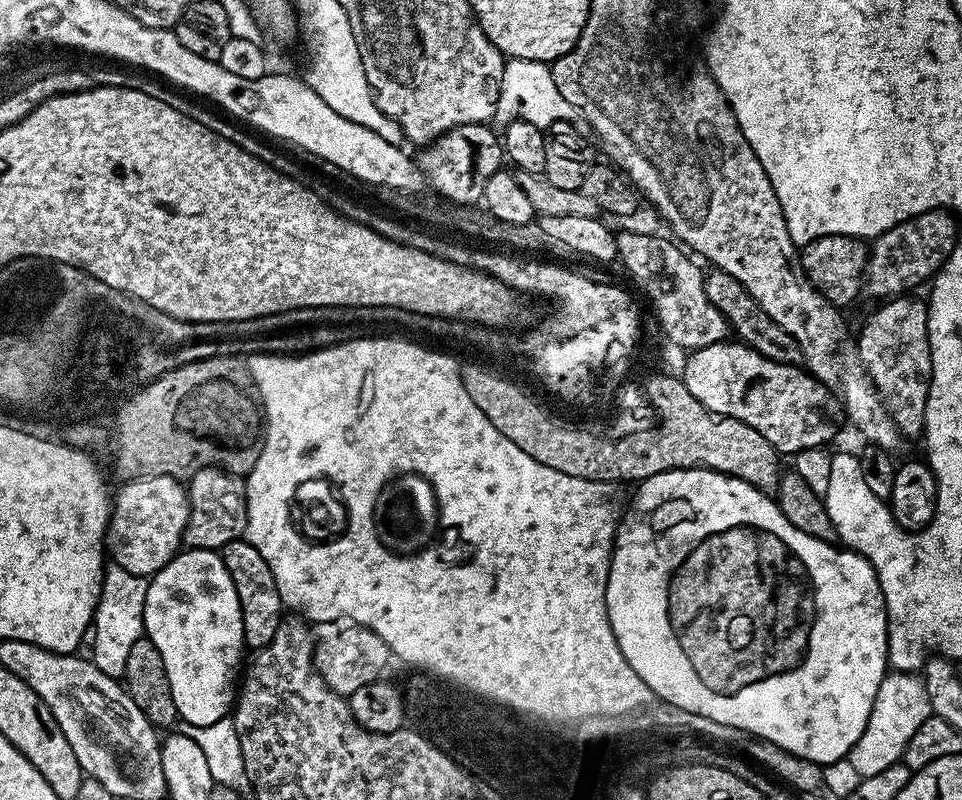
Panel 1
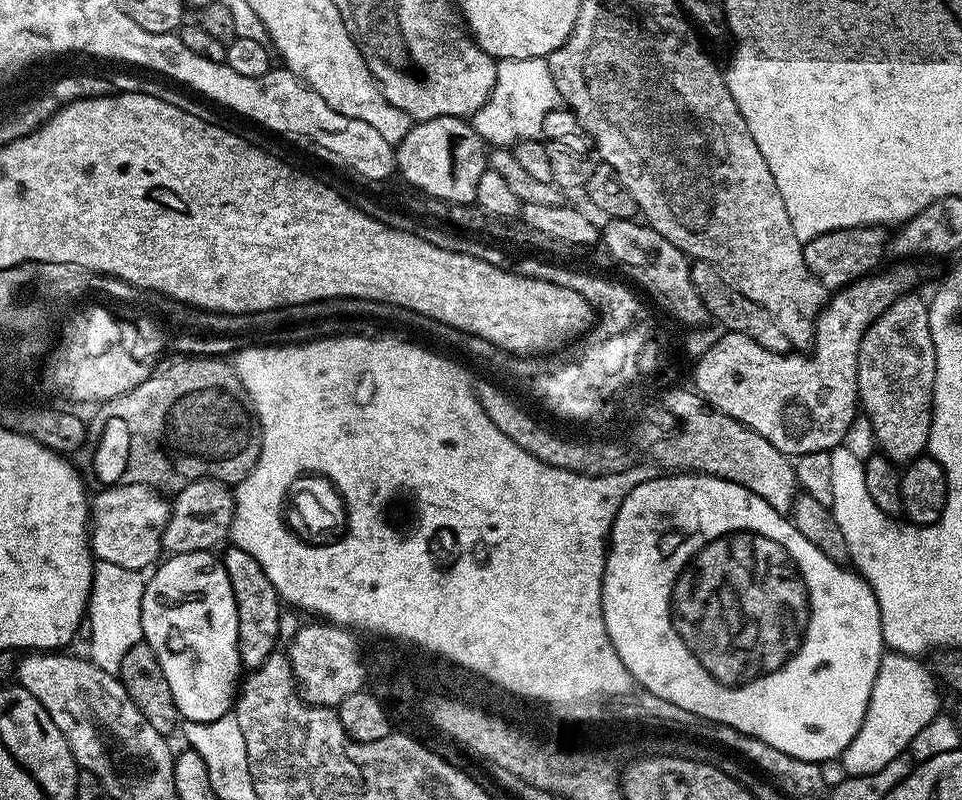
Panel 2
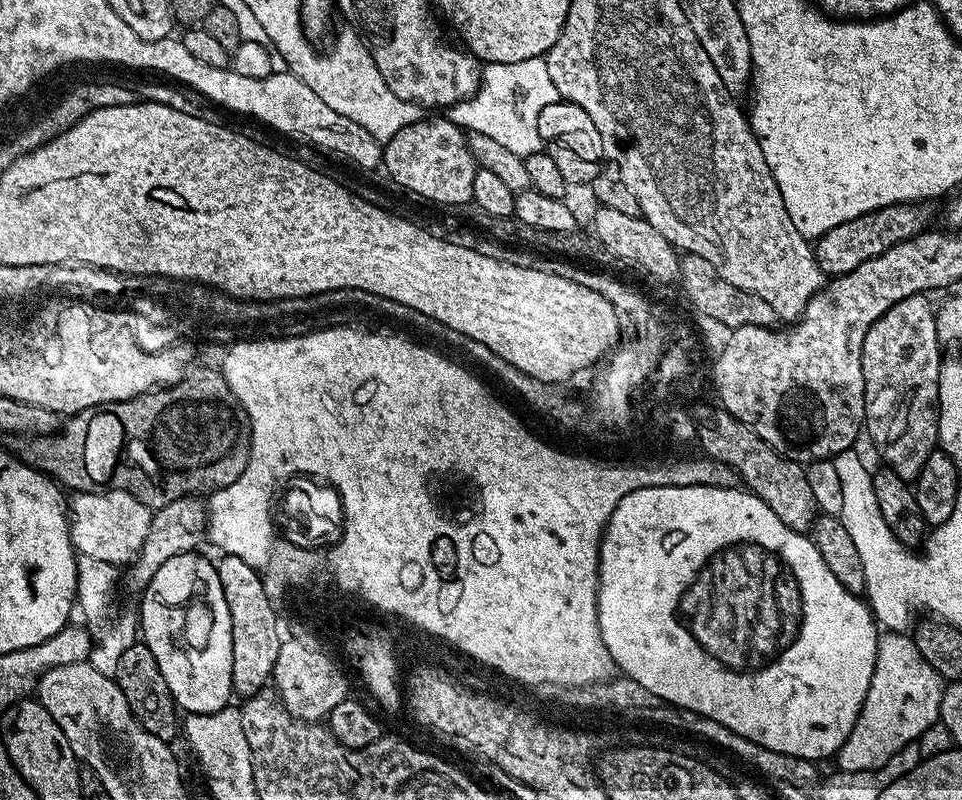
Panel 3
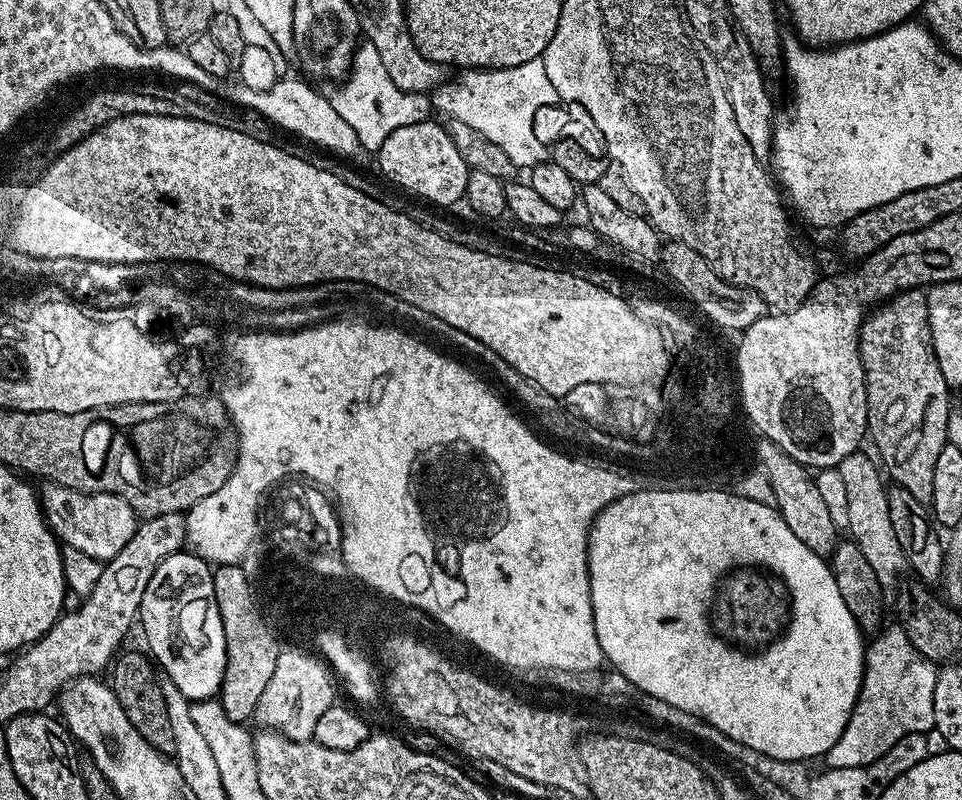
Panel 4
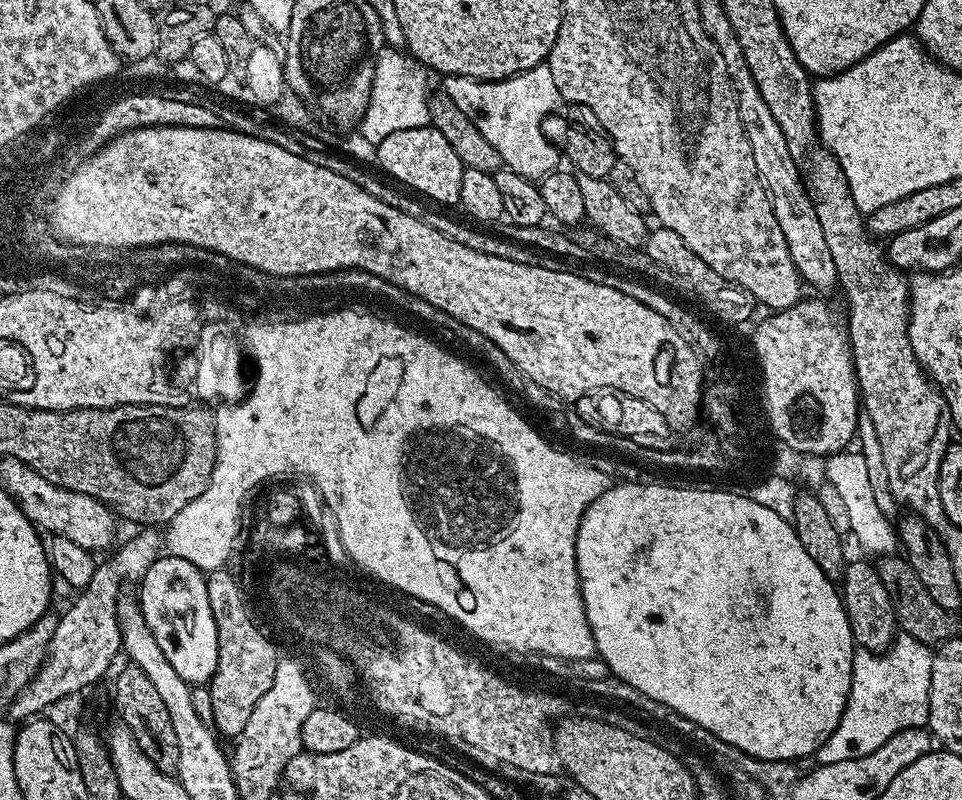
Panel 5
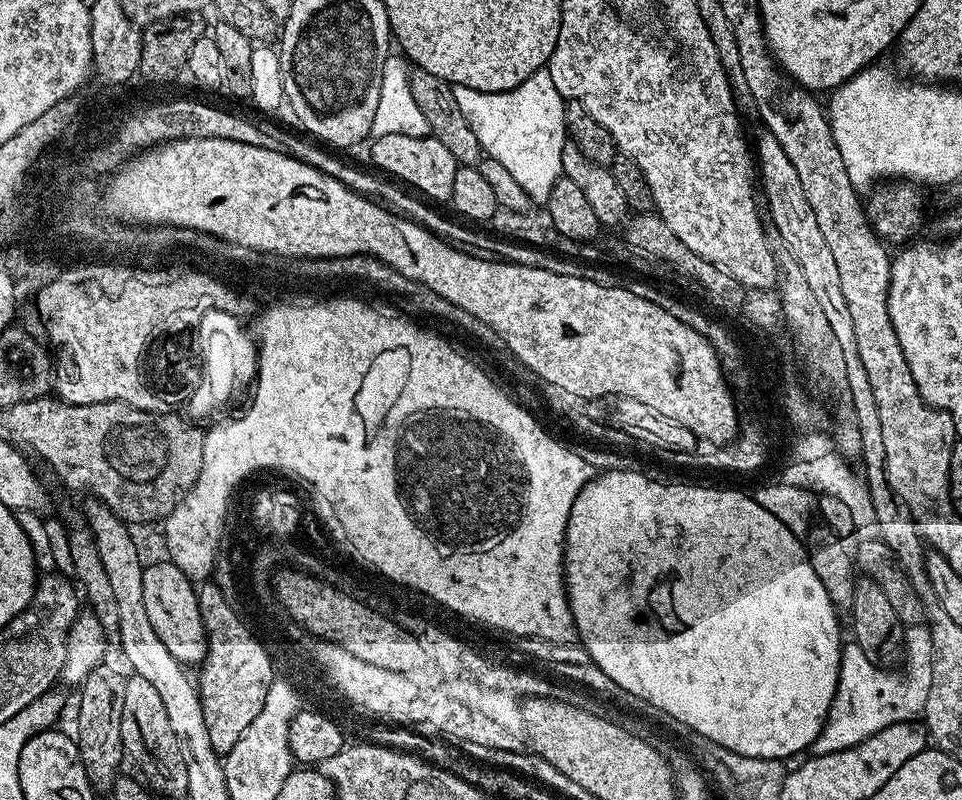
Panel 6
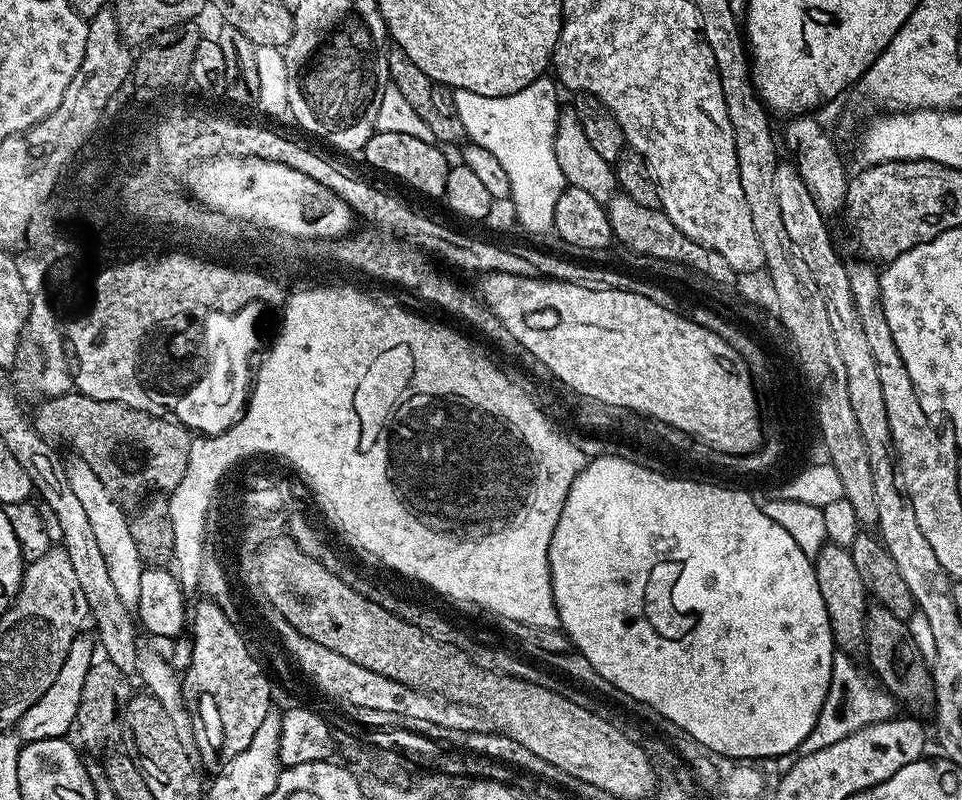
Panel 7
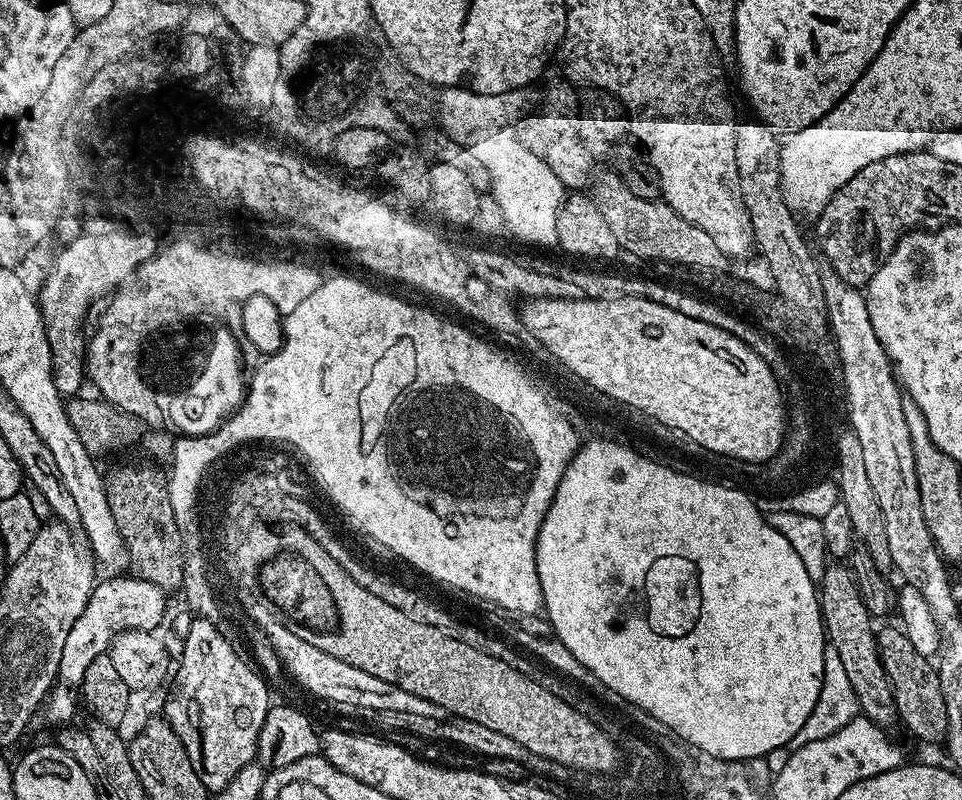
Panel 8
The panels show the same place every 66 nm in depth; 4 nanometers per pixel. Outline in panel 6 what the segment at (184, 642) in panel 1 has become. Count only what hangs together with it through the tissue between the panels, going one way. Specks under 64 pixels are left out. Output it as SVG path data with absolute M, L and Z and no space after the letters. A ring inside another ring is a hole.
M149 563L144 570L146 615L150 617L150 626L154 626L154 634L162 638L162 646L170 650L178 663L185 666L199 665L208 652L208 637L204 634L202 614L198 610L197 589L193 581L186 574L182 574L182 570L178 570L176 564L163 563Z

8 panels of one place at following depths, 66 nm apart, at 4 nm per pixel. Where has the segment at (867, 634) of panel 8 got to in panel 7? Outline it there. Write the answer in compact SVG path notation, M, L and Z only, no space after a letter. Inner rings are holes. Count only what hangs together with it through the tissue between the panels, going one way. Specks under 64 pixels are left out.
M826 543L818 550L814 563L818 591L822 594L822 602L826 602L826 614L830 618L830 630L837 649L841 652L856 654L856 651L860 652L864 647L870 597L862 577L854 567L851 551L837 544Z

